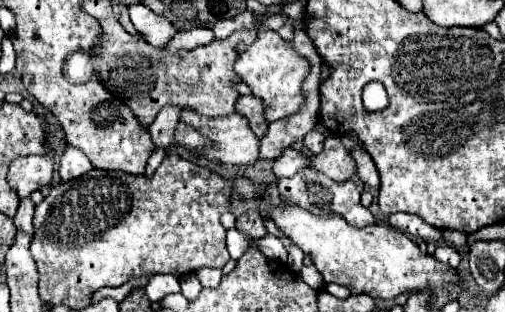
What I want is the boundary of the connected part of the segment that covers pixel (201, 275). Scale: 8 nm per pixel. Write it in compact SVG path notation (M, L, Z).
M202 267L196 271L196 277L200 279L202 287L216 287L220 285L220 277L222 277L222 271L220 269L210 269L210 267Z

